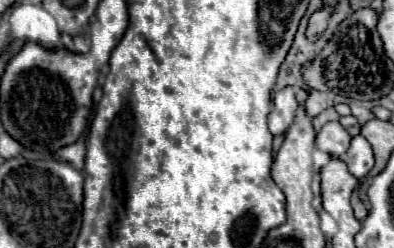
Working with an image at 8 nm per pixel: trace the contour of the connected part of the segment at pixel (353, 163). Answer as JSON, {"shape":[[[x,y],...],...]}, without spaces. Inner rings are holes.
{"shape":[[[363,136],[351,138],[351,146],[345,154],[345,164],[355,178],[363,178],[373,168],[373,150],[371,144]]]}

